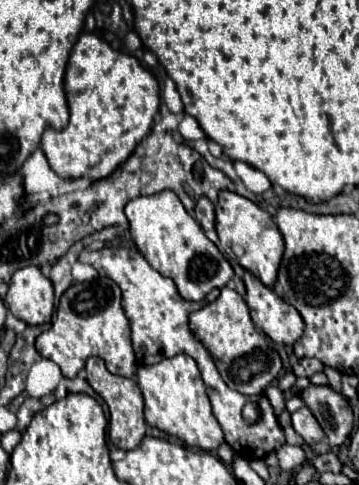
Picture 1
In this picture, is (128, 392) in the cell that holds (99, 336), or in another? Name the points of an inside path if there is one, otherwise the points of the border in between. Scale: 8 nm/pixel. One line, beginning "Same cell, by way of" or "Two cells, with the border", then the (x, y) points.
Two cells, with the border (83, 371), (86, 361), (90, 357), (96, 356), (101, 357), (105, 361), (106, 367), (112, 375), (134, 378)

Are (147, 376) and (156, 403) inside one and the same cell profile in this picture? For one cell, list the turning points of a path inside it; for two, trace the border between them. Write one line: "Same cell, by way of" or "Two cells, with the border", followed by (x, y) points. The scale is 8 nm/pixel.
Same cell, by way of (149, 396)

